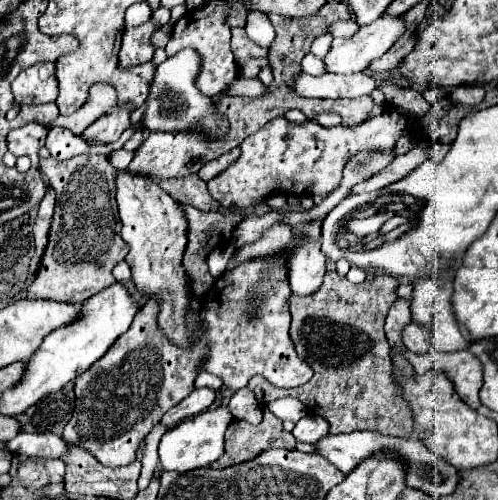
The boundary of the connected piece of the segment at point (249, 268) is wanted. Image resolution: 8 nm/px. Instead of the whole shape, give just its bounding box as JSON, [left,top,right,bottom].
[63,255,313,467]

